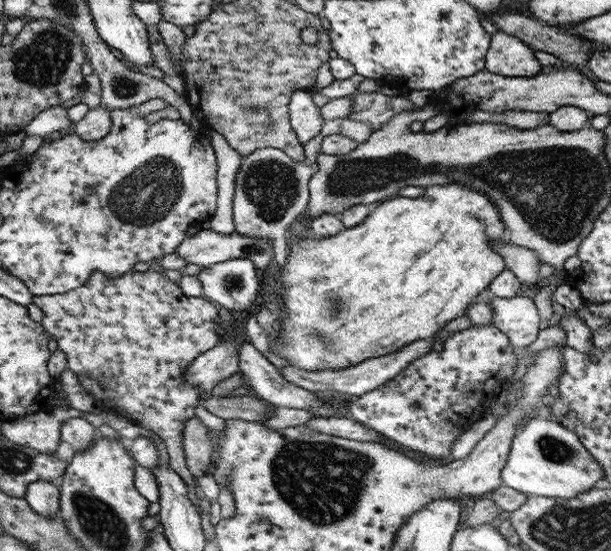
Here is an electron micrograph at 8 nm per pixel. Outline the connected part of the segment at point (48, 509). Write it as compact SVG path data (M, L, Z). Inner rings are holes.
M51 481L31 483L24 499L41 516L52 517L60 512L60 489Z

